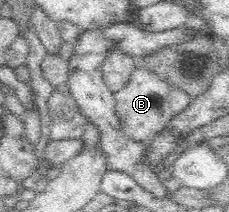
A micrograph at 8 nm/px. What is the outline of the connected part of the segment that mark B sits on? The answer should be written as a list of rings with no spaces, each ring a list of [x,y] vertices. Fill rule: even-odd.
[[[141,66],[134,67],[127,86],[114,93],[115,116],[123,126],[122,132],[127,138],[148,143],[166,129],[174,117],[167,97],[169,91],[170,86],[166,81],[158,80],[155,74]]]

